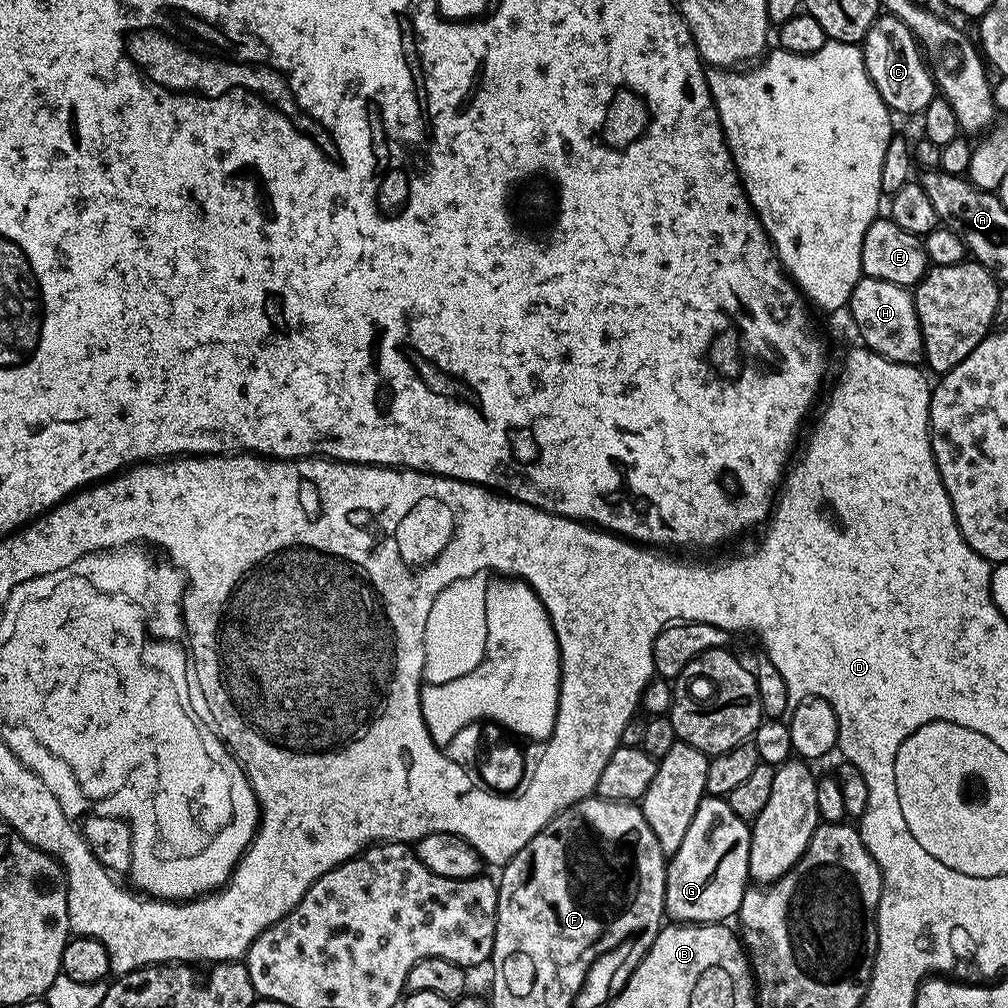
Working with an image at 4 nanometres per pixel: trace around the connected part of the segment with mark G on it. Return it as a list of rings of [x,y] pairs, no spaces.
[[[705,795],[701,800],[682,846],[667,861],[664,910],[667,919],[681,924],[718,924],[739,913],[740,903],[750,884],[749,821],[730,810],[727,799]]]

